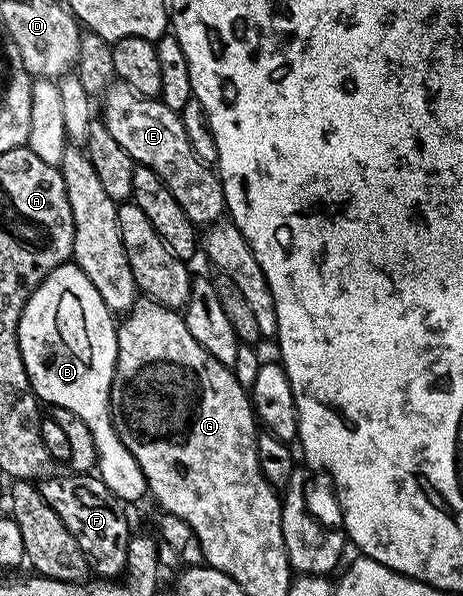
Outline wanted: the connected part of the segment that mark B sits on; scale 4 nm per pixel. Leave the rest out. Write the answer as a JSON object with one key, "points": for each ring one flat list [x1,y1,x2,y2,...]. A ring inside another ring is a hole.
{"points":[[65,261,32,290,32,296,26,301,16,326,16,340,24,362,24,374,28,376,33,395,41,404,48,403,49,408,68,409,75,417,82,419,86,429,94,433,96,467,100,480,121,504,129,505,128,503,138,502,143,495,147,496,149,489,142,469,138,469,138,461,134,461,130,449,126,449,126,445,118,437,116,426,112,424,110,393,118,357,117,326,114,312,106,305,106,301,102,301,90,277,86,277,86,273,82,273,82,269,74,261]]}

